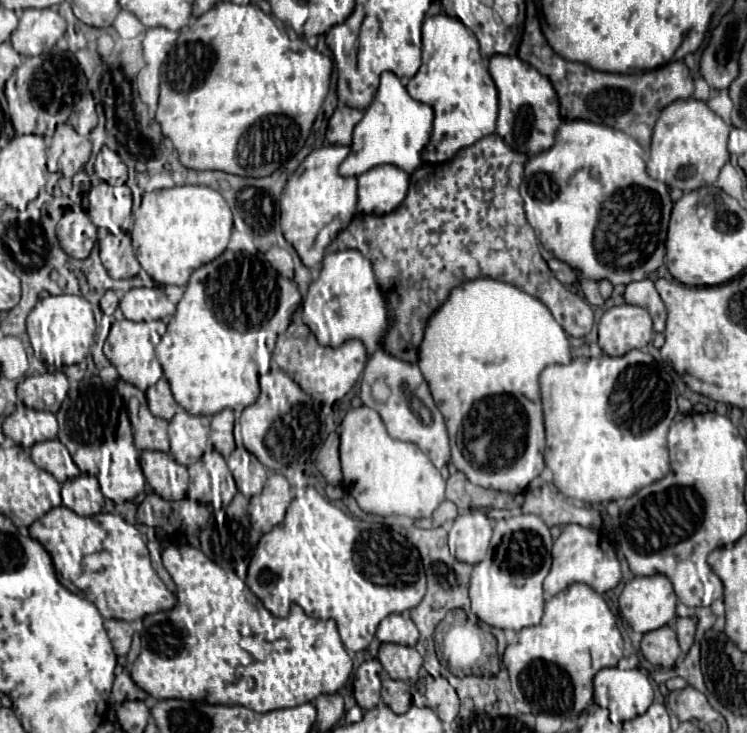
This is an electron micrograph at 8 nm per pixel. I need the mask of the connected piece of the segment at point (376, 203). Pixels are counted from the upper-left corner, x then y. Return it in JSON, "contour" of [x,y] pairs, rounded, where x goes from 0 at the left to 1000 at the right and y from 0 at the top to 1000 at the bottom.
{"contour":[[[506,225],[479,241],[479,285],[495,293],[527,288],[544,269],[546,236],[530,225]]]}

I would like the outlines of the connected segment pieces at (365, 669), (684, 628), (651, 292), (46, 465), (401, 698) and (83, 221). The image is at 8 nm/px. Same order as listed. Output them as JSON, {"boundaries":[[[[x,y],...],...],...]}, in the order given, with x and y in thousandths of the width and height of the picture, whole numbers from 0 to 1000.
{"boundaries":[[[[506,899],[487,902],[474,921],[474,954],[490,970],[509,956],[509,915]]],[[[908,842],[905,844],[905,864],[908,864],[908,877],[910,877],[910,885],[913,885],[913,894],[918,894],[929,877],[929,861],[932,861],[932,853],[926,844],[913,844]]],[[[873,381],[843,386],[838,392],[835,408],[843,416],[862,419],[870,427],[873,438],[876,438],[876,454],[889,454],[889,446],[892,446],[892,419],[889,419],[881,397],[876,394],[876,383]]],[[[78,599],[46,604],[40,615],[43,615],[43,629],[54,640],[70,645],[80,659],[107,647],[107,641],[99,632],[92,615]]],[[[514,926],[511,929],[511,956],[527,973],[544,973],[552,959],[552,948],[549,948],[546,935],[541,929]]],[[[88,288],[78,304],[78,329],[88,348],[115,353],[129,332],[129,310],[115,288]]]]}

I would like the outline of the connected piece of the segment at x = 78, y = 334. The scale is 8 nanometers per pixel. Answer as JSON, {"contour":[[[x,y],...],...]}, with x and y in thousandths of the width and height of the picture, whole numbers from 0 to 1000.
{"contour":[[[62,402],[51,411],[51,416],[40,424],[35,438],[37,460],[46,476],[46,484],[59,492],[70,506],[83,506],[87,499],[99,498],[112,492],[118,484],[126,454],[129,454],[129,438],[123,427],[123,416],[104,402]]]}

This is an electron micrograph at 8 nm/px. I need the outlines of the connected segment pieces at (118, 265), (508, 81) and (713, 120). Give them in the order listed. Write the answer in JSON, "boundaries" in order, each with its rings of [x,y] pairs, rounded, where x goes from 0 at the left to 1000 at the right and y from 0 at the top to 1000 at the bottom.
{"boundaries":[[[[142,321],[131,329],[134,353],[139,367],[150,381],[177,381],[187,370],[187,359],[174,334],[174,323],[163,321]]],[[[659,75],[653,94],[667,119],[667,135],[669,135],[664,181],[688,206],[696,206],[704,211],[718,211],[728,203],[736,203],[742,195],[742,181],[750,171],[747,132],[736,108],[728,105],[710,86],[683,75]]],[[[902,138],[892,149],[886,149],[876,171],[865,233],[870,236],[870,241],[913,261],[929,261],[940,255],[940,250],[953,252],[967,225],[977,217],[975,181],[977,173],[942,138]]]]}

